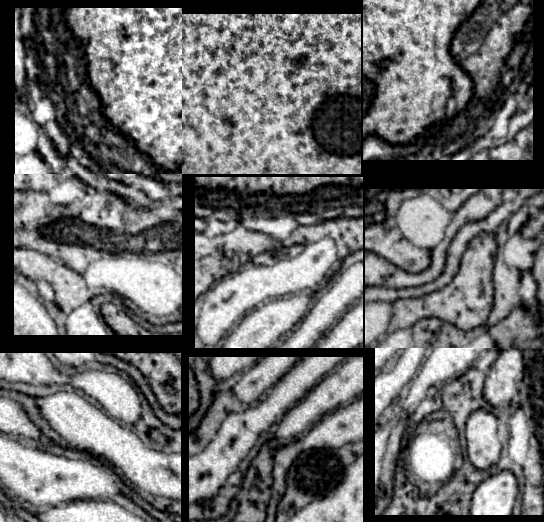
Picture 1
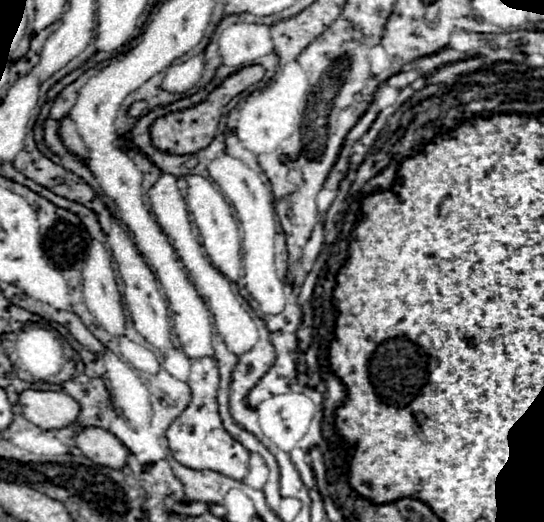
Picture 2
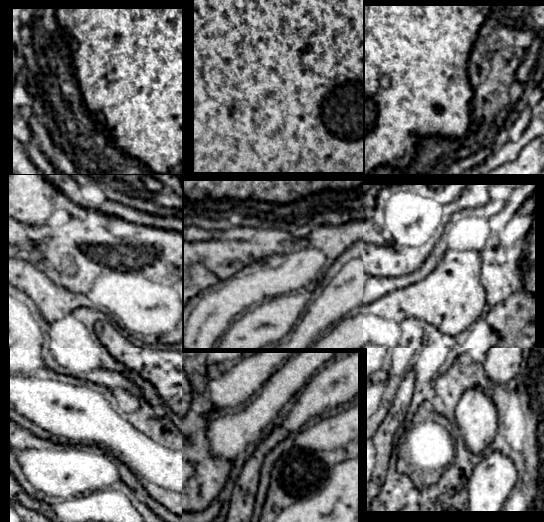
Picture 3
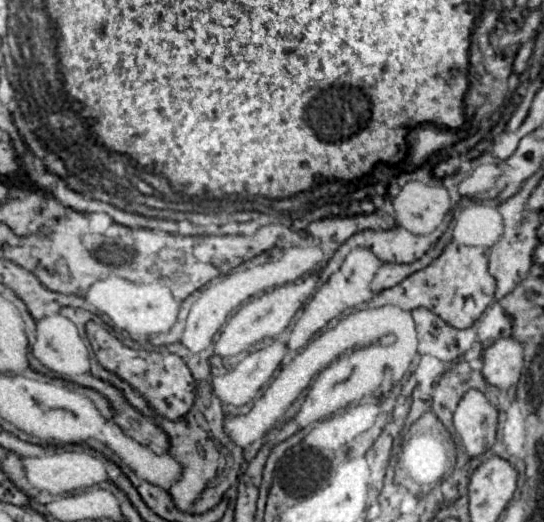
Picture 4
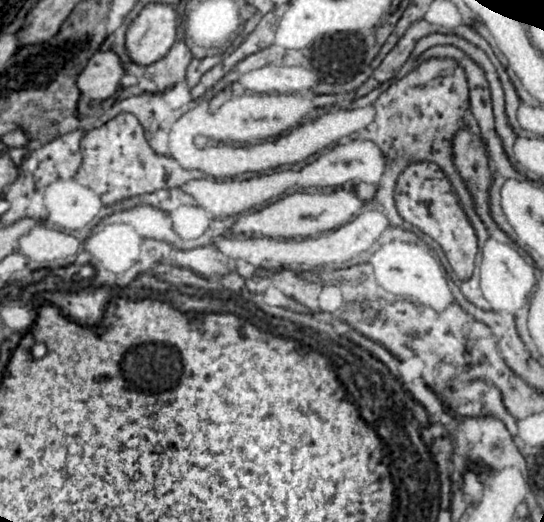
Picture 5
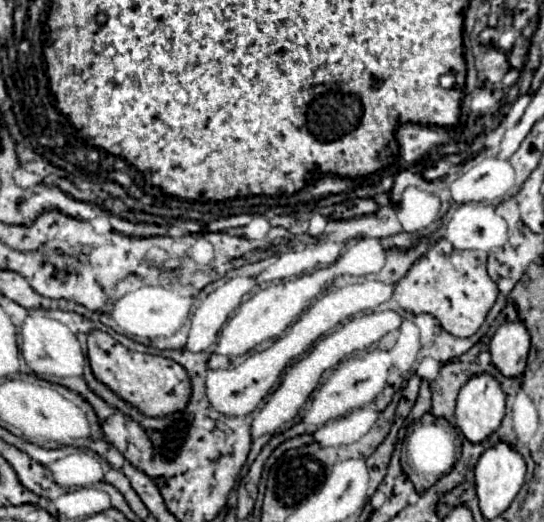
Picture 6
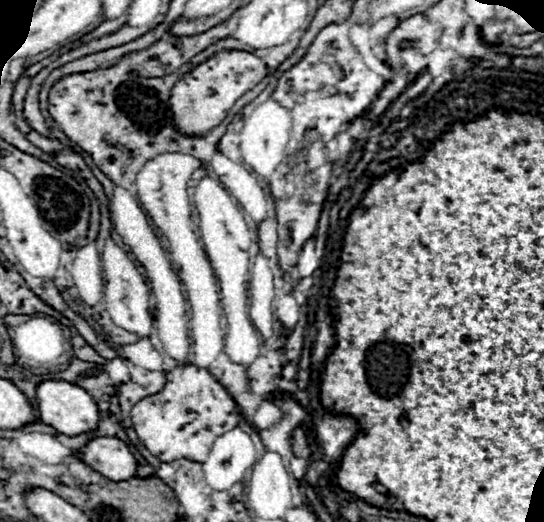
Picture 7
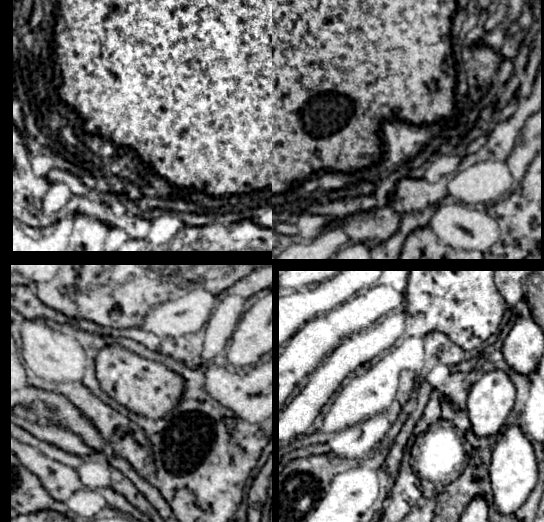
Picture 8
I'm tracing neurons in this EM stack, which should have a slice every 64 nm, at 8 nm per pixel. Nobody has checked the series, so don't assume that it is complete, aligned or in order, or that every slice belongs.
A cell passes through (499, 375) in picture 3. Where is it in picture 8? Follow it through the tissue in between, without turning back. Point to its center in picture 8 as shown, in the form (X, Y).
(525, 345)

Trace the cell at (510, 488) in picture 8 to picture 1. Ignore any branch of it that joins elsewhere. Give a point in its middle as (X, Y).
(492, 506)

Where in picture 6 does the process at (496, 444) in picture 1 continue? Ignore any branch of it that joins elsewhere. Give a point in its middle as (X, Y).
(482, 407)

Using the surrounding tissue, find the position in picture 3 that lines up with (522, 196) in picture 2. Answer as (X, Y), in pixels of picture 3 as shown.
(156, 45)

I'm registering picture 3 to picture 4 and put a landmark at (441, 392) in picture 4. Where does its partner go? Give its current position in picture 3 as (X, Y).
(444, 381)

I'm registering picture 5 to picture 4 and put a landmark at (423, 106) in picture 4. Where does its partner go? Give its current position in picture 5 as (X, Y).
(69, 337)

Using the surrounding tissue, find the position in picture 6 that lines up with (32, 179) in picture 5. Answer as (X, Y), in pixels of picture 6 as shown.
(524, 232)

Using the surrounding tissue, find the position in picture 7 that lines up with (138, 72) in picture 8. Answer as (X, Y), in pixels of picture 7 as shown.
(491, 187)

